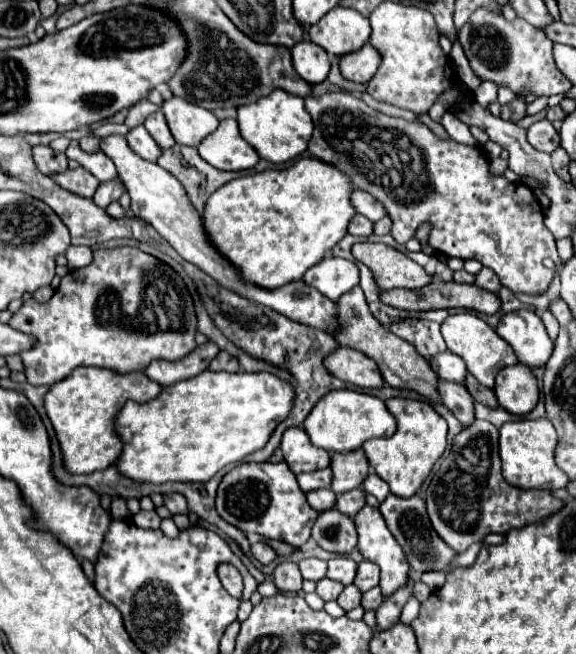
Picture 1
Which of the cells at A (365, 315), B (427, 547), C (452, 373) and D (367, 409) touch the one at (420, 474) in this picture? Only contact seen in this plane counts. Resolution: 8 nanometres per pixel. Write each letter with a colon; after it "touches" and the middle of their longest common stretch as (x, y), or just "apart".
A: touches (427, 400)
B: touches (404, 496)
C: apart
D: touches (385, 436)

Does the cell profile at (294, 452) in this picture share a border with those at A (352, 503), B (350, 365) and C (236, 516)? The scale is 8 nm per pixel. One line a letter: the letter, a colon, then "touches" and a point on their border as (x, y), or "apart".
A: apart
B: apart
C: touches (289, 468)

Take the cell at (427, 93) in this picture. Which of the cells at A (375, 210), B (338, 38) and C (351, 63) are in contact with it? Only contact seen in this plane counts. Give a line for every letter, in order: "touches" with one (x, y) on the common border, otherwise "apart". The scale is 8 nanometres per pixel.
A: apart
B: touches (370, 29)
C: touches (379, 62)

